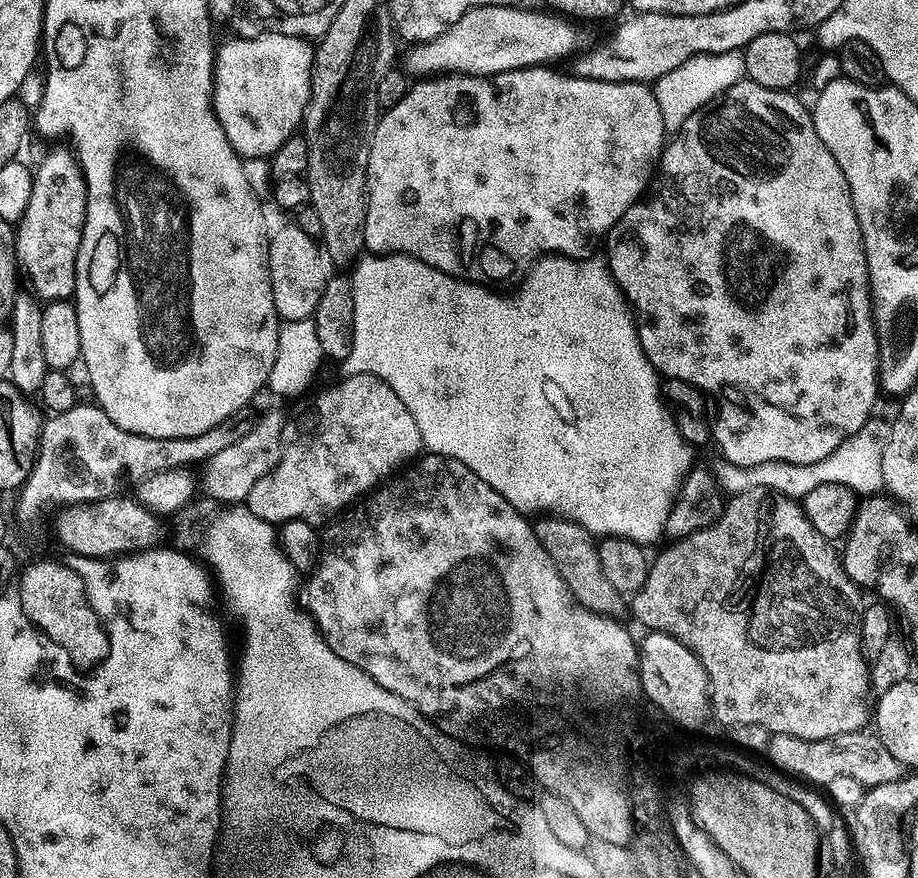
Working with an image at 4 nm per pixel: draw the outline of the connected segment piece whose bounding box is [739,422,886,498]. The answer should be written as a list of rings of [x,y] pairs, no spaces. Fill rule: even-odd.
[[[869,422],[855,436],[846,438],[838,450],[834,450],[826,458],[822,458],[813,464],[783,464],[782,462],[770,462],[759,468],[746,468],[739,473],[741,485],[763,486],[781,492],[784,496],[803,498],[814,486],[822,486],[826,482],[844,484],[853,490],[876,490],[881,487],[880,479],[880,455],[886,450],[882,442],[882,432],[875,422]]]

